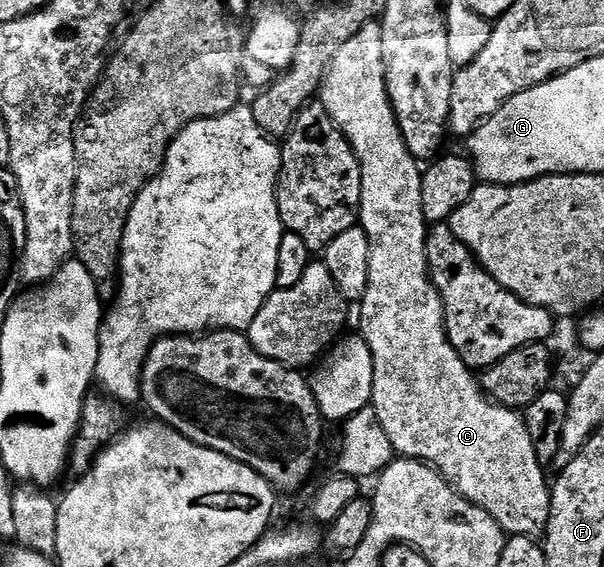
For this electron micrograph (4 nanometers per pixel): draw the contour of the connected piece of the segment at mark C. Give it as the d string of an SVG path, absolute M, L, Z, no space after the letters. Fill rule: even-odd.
M379 23L364 24L362 30L358 30L358 34L354 34L354 38L350 38L346 42L346 46L342 46L342 50L338 50L338 54L334 54L334 62L328 68L324 85L320 88L318 100L330 114L330 118L334 118L338 130L342 130L342 134L350 142L362 170L362 202L360 203L358 224L359 227L363 228L370 242L370 278L366 286L366 294L358 304L358 308L360 308L358 332L370 346L370 354L374 358L374 390L372 391L370 407L377 412L382 429L386 430L386 435L390 438L396 454L410 460L423 460L424 463L431 464L437 472L448 479L449 484L456 489L458 495L464 496L472 504L477 504L482 510L486 510L486 514L490 514L490 518L494 518L494 522L498 522L498 526L508 536L539 537L548 526L552 489L550 480L544 477L545 465L540 463L538 454L534 450L534 442L530 442L530 434L528 428L524 425L523 415L515 408L507 408L496 403L495 400L491 400L484 393L477 373L469 368L468 363L457 354L454 346L448 341L448 331L444 325L444 303L440 297L440 291L434 286L432 274L428 270L428 229L430 225L425 220L422 210L422 178L424 174L421 165L410 154L410 150L402 138L402 130L396 121L396 111L392 105L392 99L388 93L388 83L386 82L386 62L382 52L382 30Z

